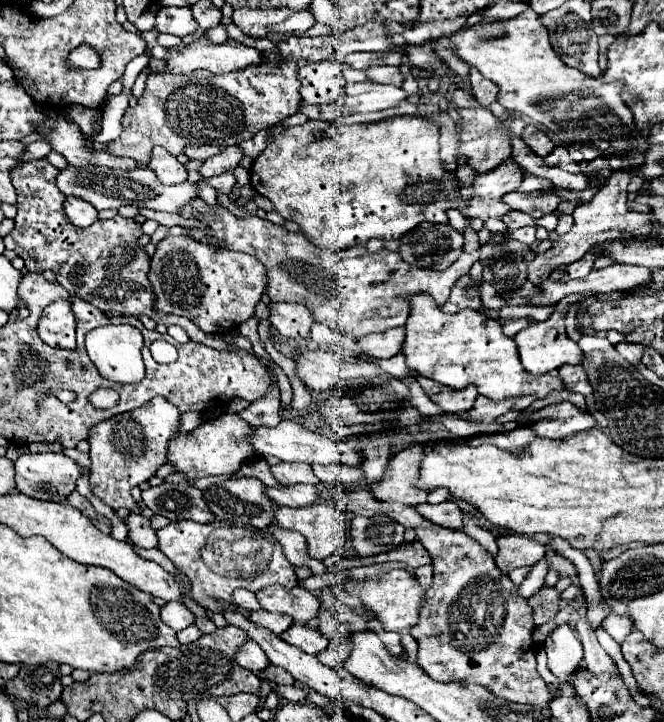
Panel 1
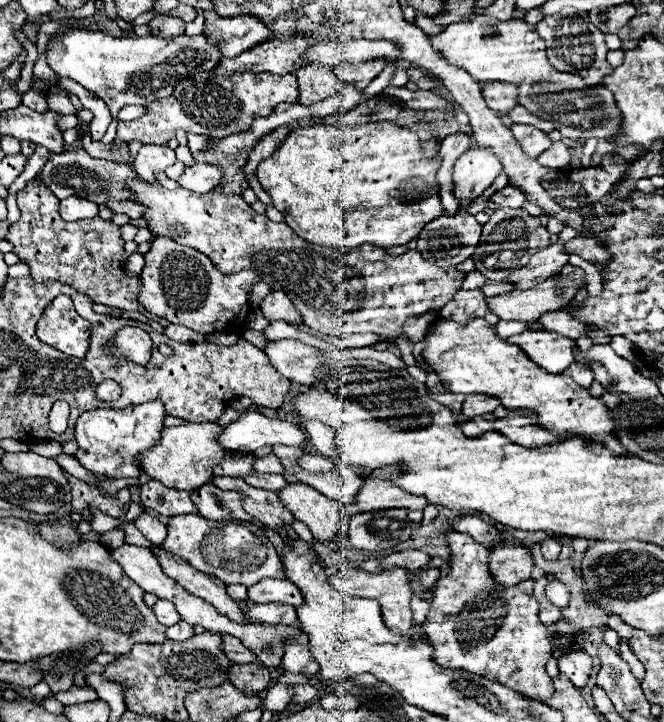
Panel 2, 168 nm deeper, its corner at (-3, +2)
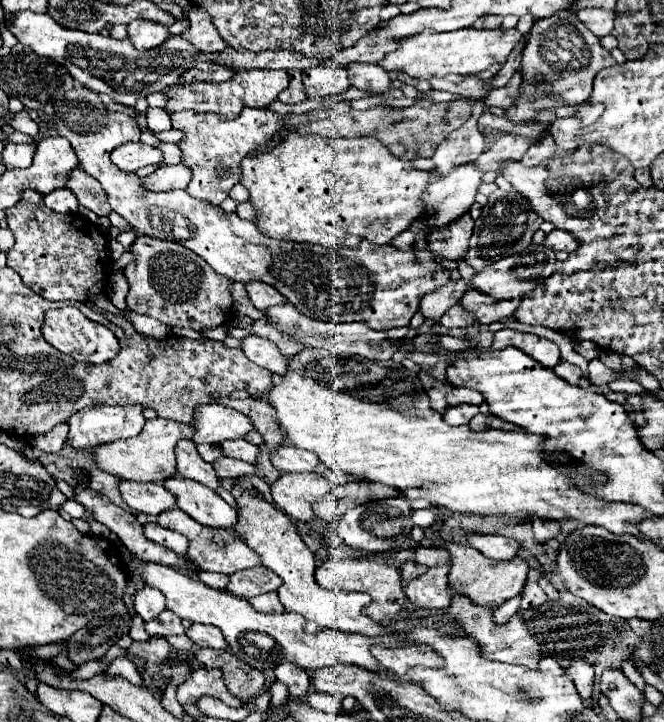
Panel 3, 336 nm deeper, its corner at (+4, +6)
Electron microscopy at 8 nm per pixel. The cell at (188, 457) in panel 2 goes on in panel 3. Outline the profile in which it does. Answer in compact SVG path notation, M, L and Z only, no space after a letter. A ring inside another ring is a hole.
M152 418L146 422L144 430L126 440L116 440L114 444L104 444L102 448L94 450L94 458L98 460L100 468L106 468L106 472L120 476L122 480L136 480L136 482L164 482L168 478L176 476L176 454L174 448L180 440L192 440L194 436L192 424L164 420L164 418Z

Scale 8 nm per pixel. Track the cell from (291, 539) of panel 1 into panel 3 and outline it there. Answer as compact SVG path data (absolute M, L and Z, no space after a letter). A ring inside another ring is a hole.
M182 440L180 444L176 444L176 460L178 460L178 474L182 478L196 480L196 482L208 486L210 490L222 488L220 478L216 476L214 466L208 464L208 462L204 462L198 456L198 450L196 450L194 442Z

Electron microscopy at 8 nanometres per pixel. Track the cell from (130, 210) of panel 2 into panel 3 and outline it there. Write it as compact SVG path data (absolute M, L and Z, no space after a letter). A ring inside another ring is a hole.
M82 170L74 172L74 176L70 176L68 190L72 190L76 194L76 198L82 206L90 208L98 216L110 214L110 204L106 200L106 192L102 192L102 186L98 184L98 180L94 180L92 176L86 176L86 172L82 172Z

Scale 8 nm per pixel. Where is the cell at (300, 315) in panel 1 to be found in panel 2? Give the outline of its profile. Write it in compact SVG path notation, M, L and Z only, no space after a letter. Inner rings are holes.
M271 290L261 302L261 312L269 322L273 320L285 320L285 322L295 322L295 324L303 322L301 314L295 310L293 302L289 300L285 292Z

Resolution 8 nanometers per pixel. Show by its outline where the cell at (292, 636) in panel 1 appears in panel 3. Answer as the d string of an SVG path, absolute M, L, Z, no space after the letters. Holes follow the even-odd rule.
M282 662L274 668L274 674L276 674L276 680L280 680L288 686L292 696L298 696L298 698L306 696L308 686L310 686L310 676L304 668L300 668L294 662Z

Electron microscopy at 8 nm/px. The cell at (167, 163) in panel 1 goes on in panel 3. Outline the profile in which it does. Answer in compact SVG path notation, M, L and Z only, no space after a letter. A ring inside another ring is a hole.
M130 142L124 146L118 146L112 152L112 162L124 170L124 172L136 172L148 164L160 164L162 162L162 152L154 146L148 146L144 142Z

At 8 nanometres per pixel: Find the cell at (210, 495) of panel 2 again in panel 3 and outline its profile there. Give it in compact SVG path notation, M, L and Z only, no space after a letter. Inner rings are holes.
M174 476L174 480L166 480L164 488L176 496L178 508L196 522L212 528L228 528L238 522L238 512L204 484Z

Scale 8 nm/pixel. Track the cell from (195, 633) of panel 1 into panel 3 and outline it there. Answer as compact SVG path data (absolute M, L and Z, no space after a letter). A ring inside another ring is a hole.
M164 610L158 616L158 620L146 622L146 632L150 636L180 636L180 634L184 634L184 628L182 628L182 620L178 620L178 616L174 616L174 612Z

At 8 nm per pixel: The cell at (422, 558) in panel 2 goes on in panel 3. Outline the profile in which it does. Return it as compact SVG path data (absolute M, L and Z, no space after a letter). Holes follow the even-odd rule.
M418 546L414 550L414 562L424 564L424 566L438 566L438 564L450 564L448 550L444 548L424 548Z

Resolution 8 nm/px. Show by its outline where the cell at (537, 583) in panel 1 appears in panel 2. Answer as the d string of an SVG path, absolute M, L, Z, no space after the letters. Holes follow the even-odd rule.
M547 536L541 542L541 552L543 552L545 560L557 560L557 556L561 552L561 542L555 536Z

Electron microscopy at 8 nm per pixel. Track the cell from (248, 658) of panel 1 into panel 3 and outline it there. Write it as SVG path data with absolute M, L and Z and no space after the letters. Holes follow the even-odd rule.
M192 624L186 632L190 640L200 648L214 648L214 650L226 650L228 642L224 640L222 632L216 626L204 626L204 624Z

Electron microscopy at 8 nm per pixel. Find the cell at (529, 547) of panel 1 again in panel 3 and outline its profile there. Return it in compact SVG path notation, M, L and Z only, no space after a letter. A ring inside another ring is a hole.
M444 544L444 548L450 552L452 558L452 568L448 576L450 588L454 592L462 592L464 596L468 596L474 604L488 604L492 608L498 608L504 600L522 592L528 574L528 564L520 556L512 560L492 560L470 546L466 548L458 544Z

